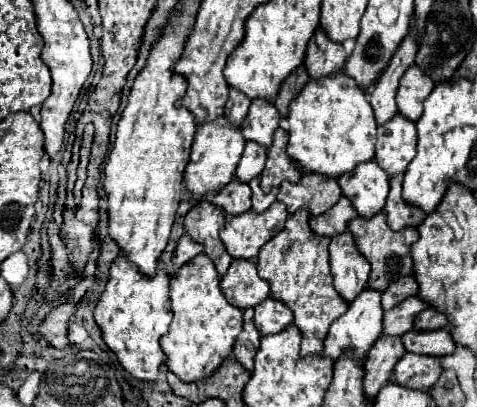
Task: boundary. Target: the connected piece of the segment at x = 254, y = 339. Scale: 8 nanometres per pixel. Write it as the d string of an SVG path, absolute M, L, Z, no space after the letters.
M248 308L244 310L244 328L238 334L236 342L234 342L234 350L232 356L248 370L252 372L254 368L254 356L260 348L260 332L254 326L254 310Z

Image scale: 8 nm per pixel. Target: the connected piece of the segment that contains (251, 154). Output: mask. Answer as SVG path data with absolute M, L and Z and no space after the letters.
M246 144L240 164L236 168L236 180L248 184L252 178L260 176L264 164L266 164L266 150L258 148L258 144Z

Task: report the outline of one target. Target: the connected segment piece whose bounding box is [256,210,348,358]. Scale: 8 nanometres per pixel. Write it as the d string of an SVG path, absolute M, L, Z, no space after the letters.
M298 210L288 216L286 226L272 240L268 240L258 254L258 276L270 282L270 292L274 300L284 302L294 314L294 326L302 334L300 356L318 356L322 352L322 340L330 324L348 310L348 304L338 296L332 286L332 274L328 266L328 236L316 236L308 226L310 214Z

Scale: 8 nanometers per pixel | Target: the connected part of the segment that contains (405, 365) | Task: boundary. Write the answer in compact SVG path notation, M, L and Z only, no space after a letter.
M404 354L400 362L394 366L394 382L412 390L426 390L430 388L430 384L434 384L434 380L438 380L440 372L440 360L434 360L434 356L428 358Z

